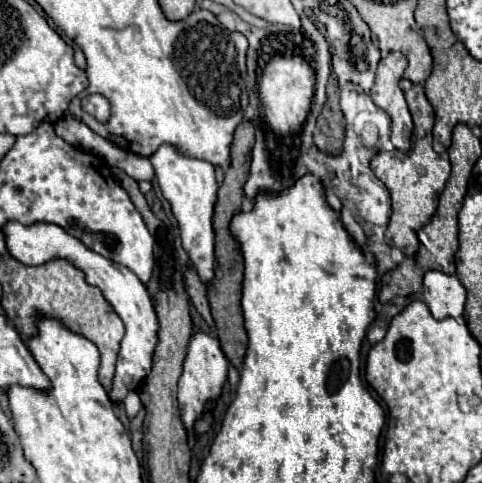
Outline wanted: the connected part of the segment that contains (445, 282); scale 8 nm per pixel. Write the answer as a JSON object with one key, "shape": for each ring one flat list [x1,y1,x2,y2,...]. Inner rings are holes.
{"shape":[[428,271,424,275,424,303,434,319,462,319,466,305,466,289,454,275]]}

